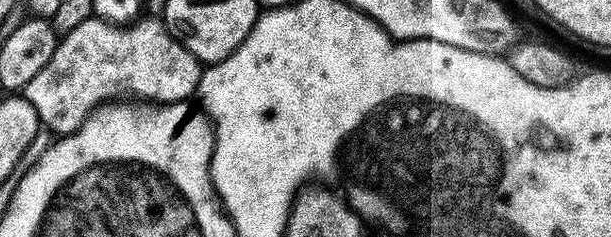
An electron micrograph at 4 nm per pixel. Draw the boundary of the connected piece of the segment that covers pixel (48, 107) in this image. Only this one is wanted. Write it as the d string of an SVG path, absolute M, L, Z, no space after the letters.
M91 18L59 39L48 66L24 89L26 100L32 102L45 127L47 124L59 137L69 136L107 102L129 92L158 100L154 102L159 105L186 102L197 93L203 65L161 19L142 19L129 26L115 26L108 20Z

